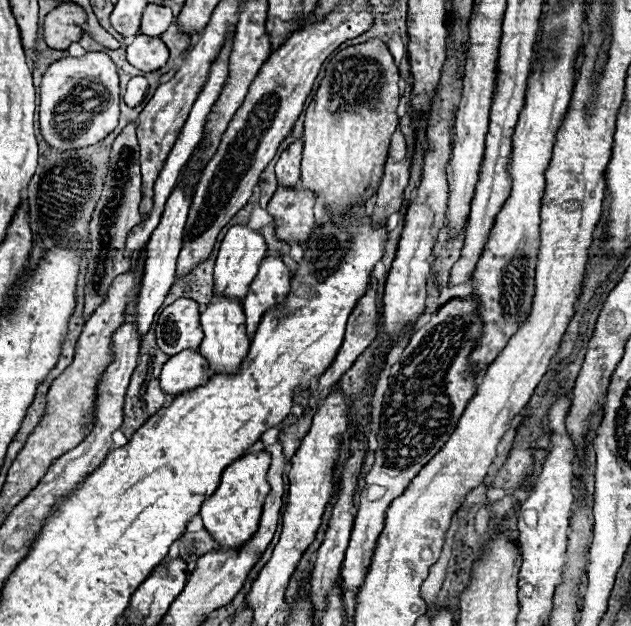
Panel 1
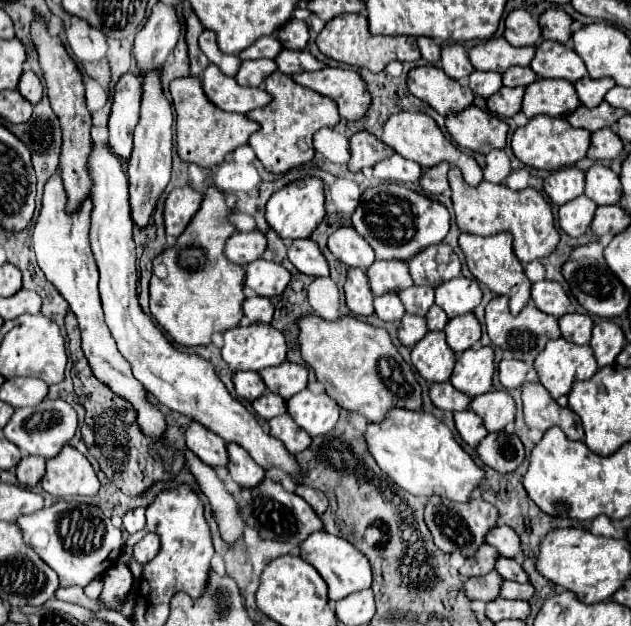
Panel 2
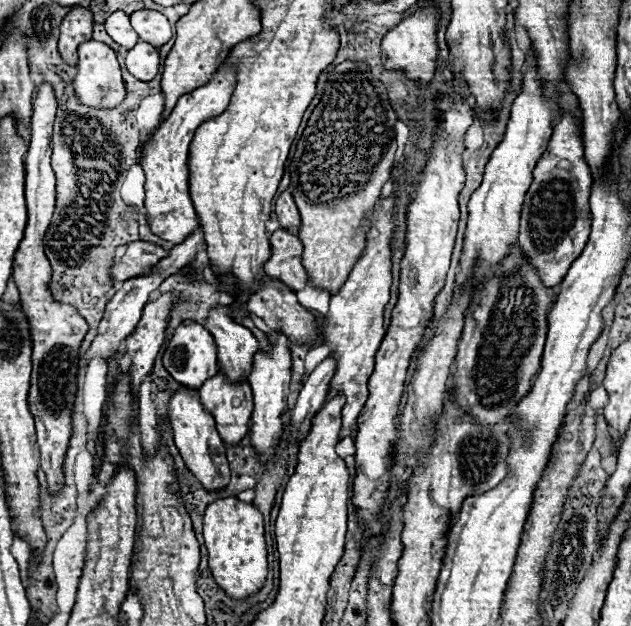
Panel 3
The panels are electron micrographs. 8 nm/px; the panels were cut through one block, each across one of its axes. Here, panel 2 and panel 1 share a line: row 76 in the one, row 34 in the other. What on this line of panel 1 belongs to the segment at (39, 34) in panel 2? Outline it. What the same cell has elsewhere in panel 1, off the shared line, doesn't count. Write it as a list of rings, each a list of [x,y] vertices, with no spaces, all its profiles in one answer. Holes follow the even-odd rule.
[[[66,2],[48,12],[44,18],[44,40],[54,50],[68,50],[70,44],[80,42],[86,12],[82,6]]]

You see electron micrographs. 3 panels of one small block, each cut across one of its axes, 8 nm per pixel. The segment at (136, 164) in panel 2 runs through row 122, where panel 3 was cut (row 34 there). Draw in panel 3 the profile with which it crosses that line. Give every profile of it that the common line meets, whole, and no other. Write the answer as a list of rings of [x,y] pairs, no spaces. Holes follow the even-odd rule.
[[[138,10],[130,16],[132,28],[140,36],[142,42],[154,44],[156,48],[164,46],[172,38],[172,26],[162,12],[156,10]]]

